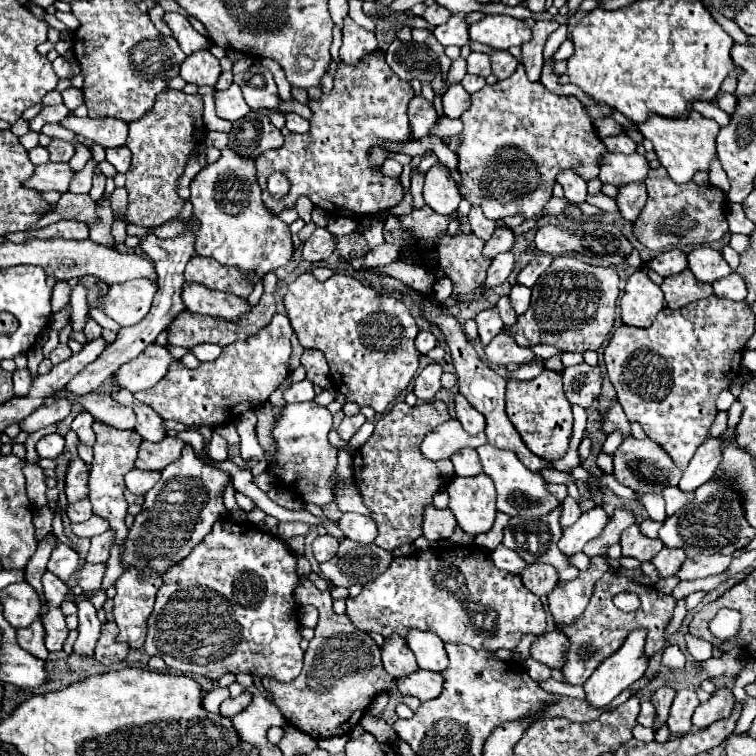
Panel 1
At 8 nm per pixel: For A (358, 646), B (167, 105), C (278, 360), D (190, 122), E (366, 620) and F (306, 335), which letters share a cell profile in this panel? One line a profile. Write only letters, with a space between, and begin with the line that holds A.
A
B D
C
E
F

